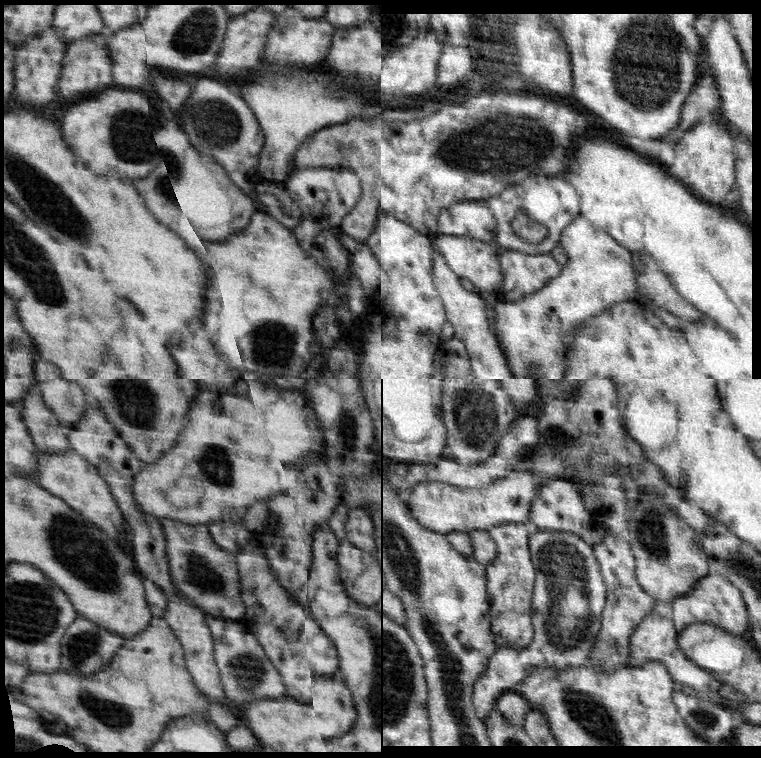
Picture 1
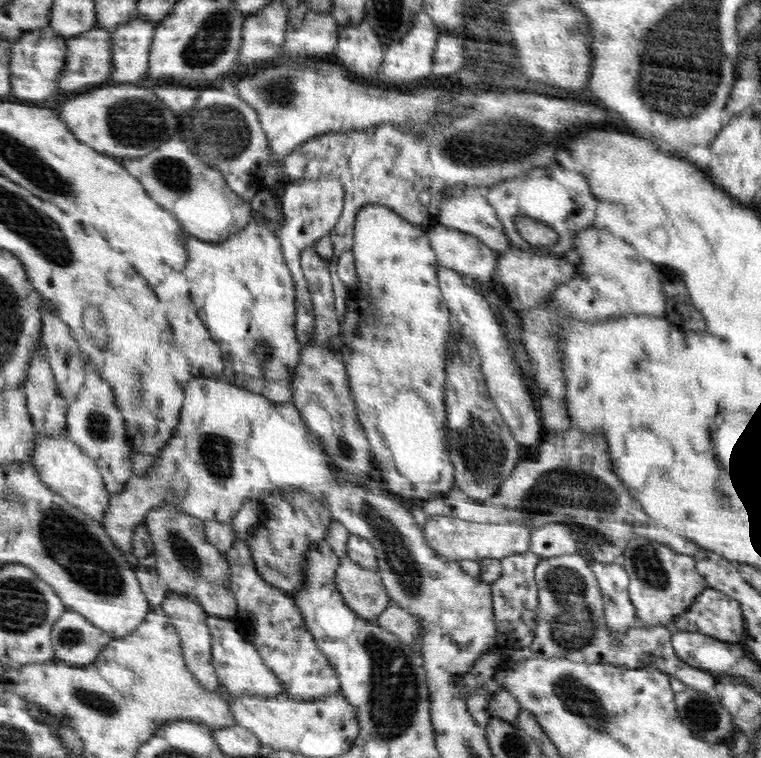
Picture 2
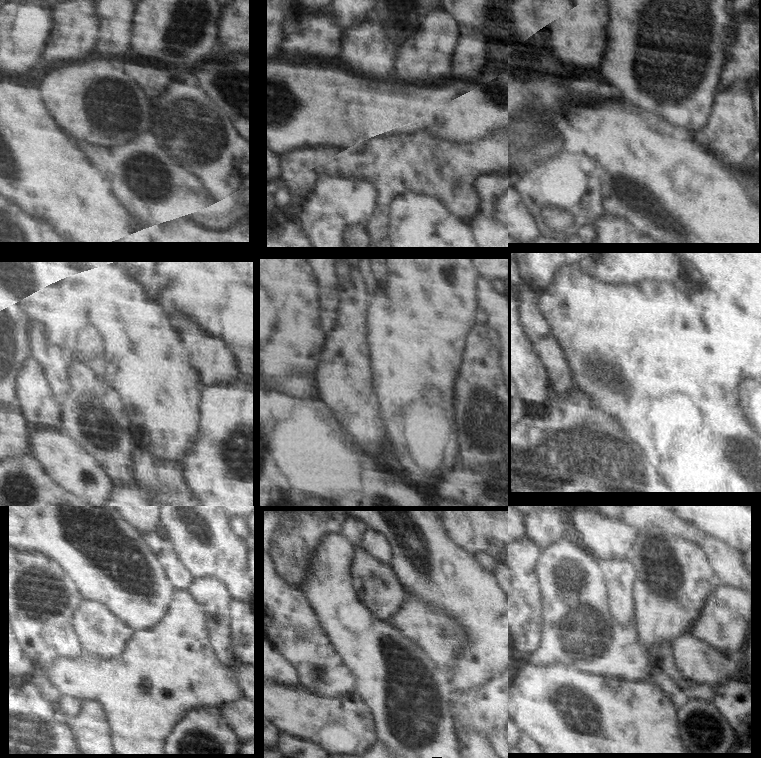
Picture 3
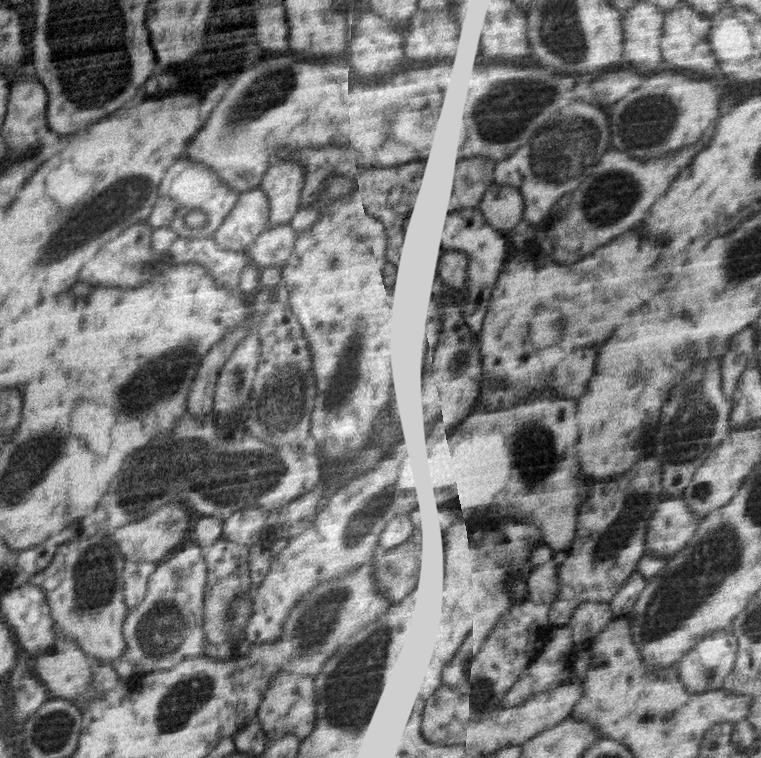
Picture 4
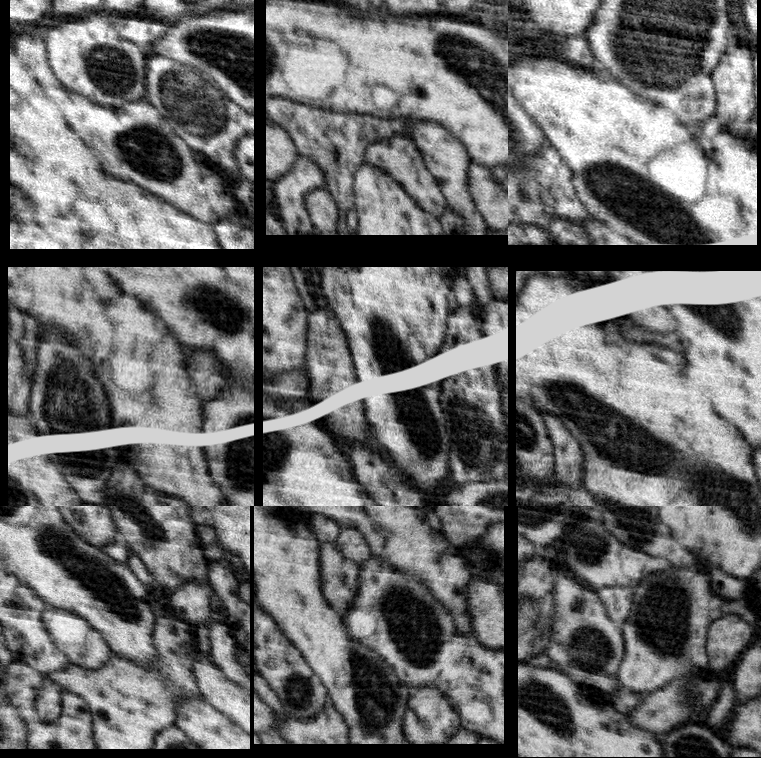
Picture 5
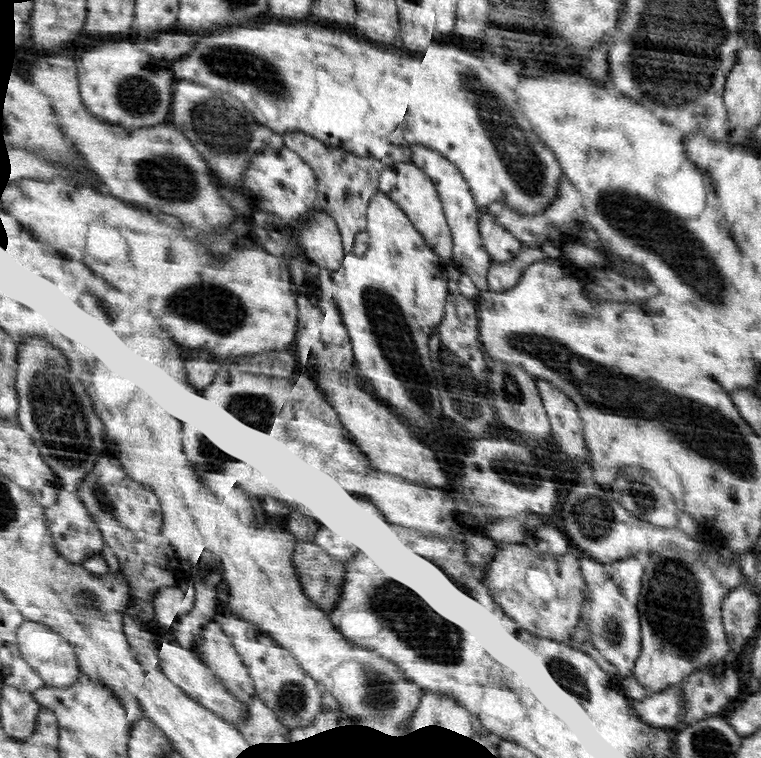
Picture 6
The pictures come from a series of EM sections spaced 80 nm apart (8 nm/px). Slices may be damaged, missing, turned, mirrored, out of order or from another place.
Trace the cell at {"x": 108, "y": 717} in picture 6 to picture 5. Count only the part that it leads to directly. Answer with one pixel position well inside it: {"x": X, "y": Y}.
{"x": 129, "y": 701}

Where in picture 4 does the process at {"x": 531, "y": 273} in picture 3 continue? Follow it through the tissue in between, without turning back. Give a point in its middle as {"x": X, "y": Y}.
{"x": 224, "y": 266}

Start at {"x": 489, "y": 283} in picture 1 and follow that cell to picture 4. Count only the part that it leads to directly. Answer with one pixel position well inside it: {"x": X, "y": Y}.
{"x": 272, "y": 246}

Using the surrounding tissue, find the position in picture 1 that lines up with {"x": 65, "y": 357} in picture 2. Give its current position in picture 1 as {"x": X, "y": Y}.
{"x": 56, "y": 380}

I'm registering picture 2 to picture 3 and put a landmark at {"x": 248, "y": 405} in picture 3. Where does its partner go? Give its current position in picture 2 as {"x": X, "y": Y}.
{"x": 230, "y": 399}

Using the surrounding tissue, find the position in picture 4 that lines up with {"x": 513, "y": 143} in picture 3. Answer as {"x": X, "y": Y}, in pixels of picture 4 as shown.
{"x": 242, "y": 146}

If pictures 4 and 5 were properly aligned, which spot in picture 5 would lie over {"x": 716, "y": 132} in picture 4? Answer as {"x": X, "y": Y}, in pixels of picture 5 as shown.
{"x": 44, "y": 83}

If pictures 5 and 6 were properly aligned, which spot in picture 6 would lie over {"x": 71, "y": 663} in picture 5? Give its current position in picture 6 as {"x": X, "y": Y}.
{"x": 40, "y": 679}

